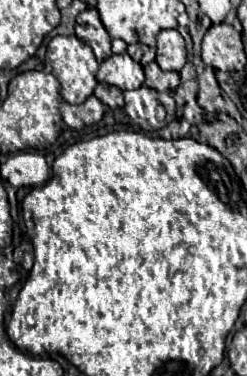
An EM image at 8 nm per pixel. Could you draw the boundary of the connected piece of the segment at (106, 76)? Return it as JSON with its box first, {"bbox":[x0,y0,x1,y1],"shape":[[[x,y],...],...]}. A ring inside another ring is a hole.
{"bbox":[97,52,135,91],"shape":[[[127,52],[113,54],[111,58],[103,60],[97,72],[97,80],[117,86],[122,91],[131,91],[135,88],[135,62]]]}

